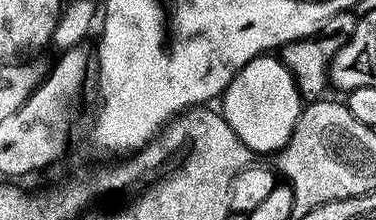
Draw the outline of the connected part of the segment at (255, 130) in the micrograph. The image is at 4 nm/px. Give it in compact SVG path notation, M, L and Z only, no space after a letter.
M274 55L258 56L242 70L222 98L222 116L253 154L279 154L290 143L304 102L291 70Z

